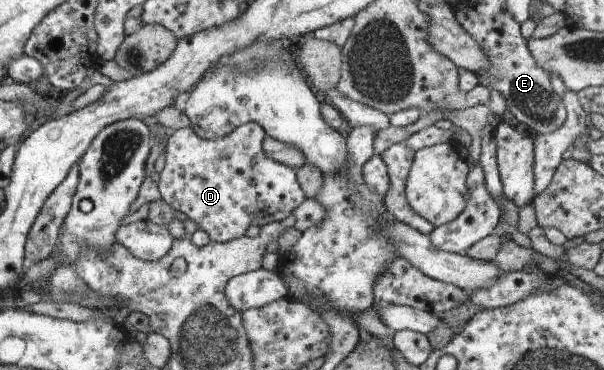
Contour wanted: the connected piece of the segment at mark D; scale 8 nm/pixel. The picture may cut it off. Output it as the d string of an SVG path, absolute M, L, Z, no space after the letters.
M255 122L239 126L224 138L203 139L190 127L171 131L165 148L165 166L157 183L161 199L174 210L184 212L214 242L225 243L243 237L250 225L261 228L290 216L305 201L305 192L295 169L278 162L264 150L268 131Z

